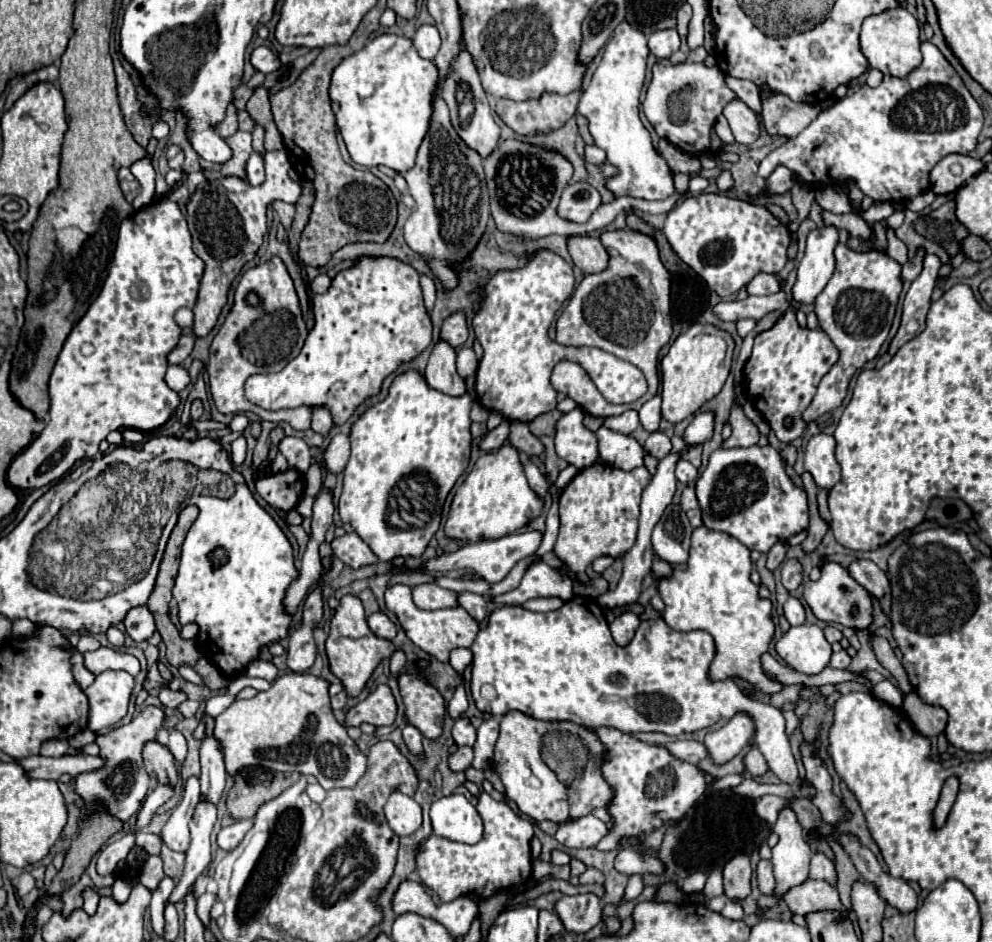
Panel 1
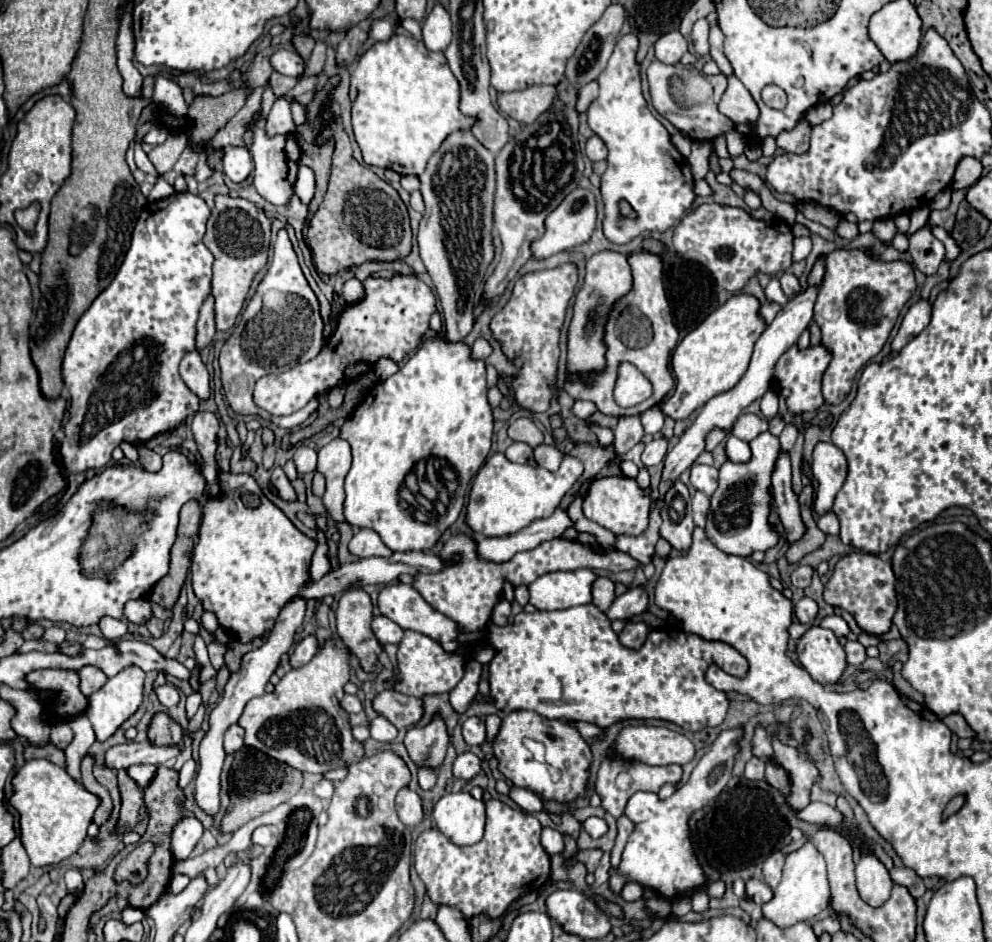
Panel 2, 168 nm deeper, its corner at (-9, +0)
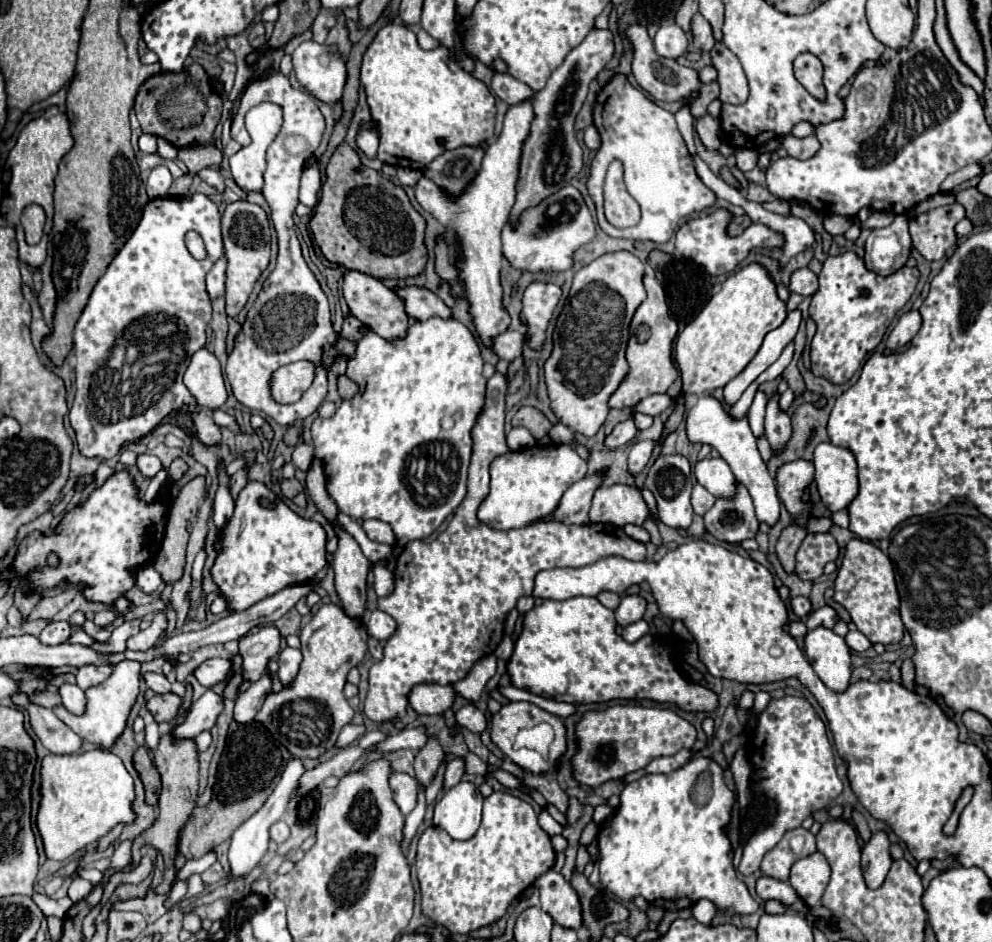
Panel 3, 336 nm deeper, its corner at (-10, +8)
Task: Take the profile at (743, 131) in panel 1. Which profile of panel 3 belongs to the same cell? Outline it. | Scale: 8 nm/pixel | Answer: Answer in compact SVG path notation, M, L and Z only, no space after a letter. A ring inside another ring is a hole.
M715 43L715 47L711 49L711 57L715 69L719 71L717 81L721 87L721 103L743 105L749 97L749 85L739 59L723 43Z

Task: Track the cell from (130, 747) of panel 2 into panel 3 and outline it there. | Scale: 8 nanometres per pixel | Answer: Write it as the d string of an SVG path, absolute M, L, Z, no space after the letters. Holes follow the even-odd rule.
M211 689L205 691L205 695L195 701L181 723L173 723L169 735L179 741L179 739L195 739L201 731L209 731L215 725L215 719L223 711L223 699L221 695L213 693Z

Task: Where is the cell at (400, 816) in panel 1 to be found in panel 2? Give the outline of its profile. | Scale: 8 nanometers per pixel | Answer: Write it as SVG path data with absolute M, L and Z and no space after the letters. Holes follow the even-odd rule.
M408 787L400 789L396 795L396 811L404 825L416 827L422 821L422 801L416 791L410 791Z

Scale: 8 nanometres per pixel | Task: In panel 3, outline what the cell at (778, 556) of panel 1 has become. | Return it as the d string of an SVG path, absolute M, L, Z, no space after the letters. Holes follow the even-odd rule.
M775 393L775 397L767 403L767 415L765 415L765 437L771 443L771 449L775 453L781 453L787 445L787 441L791 439L791 419L785 411L779 409L777 405L779 395Z

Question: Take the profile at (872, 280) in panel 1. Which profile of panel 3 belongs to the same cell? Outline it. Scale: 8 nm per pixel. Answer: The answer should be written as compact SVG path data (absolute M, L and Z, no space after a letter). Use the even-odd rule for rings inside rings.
M845 251L835 257L827 257L819 273L819 289L811 299L809 315L817 323L817 333L811 343L811 371L827 381L841 385L847 383L861 361L883 339L887 327L899 309L909 301L919 281L917 267L901 267L895 273L883 277L865 267L863 257L853 251Z

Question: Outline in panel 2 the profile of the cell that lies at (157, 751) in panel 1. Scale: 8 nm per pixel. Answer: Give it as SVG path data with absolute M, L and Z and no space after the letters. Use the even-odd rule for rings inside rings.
M156 713L148 727L148 739L156 745L168 745L168 743L180 743L182 741L182 727L168 717L166 713Z

